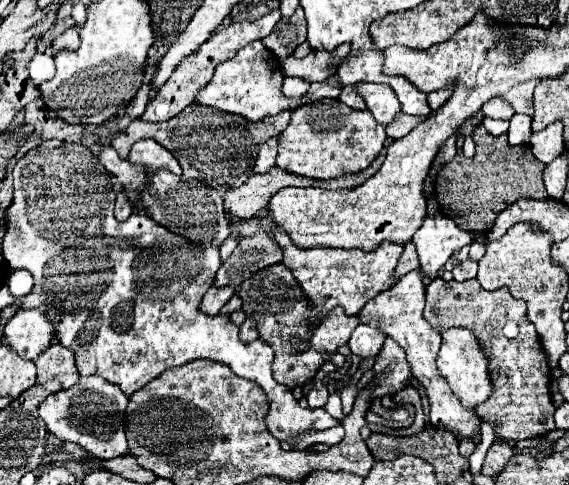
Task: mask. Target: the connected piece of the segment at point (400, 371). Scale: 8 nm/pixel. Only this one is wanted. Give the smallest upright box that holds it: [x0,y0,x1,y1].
[371,338,411,398]

